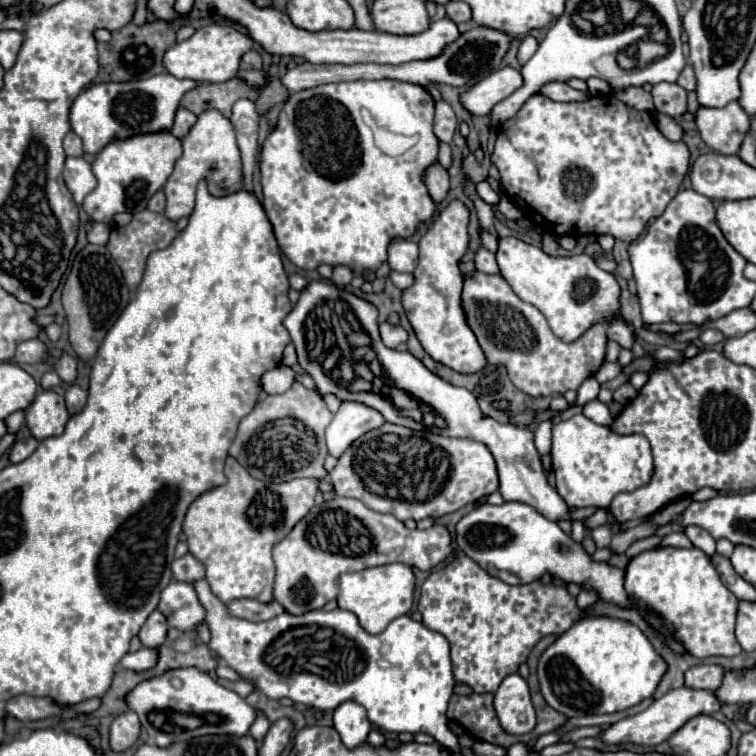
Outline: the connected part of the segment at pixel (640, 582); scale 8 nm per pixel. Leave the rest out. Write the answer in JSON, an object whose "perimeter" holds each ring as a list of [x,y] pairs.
{"perimeter":[[[657,547],[643,551],[625,569],[625,591],[637,607],[667,623],[673,629],[673,639],[691,655],[705,659],[713,655],[735,657],[741,653],[741,645],[735,639],[739,599],[721,583],[711,559],[701,549]]]}

